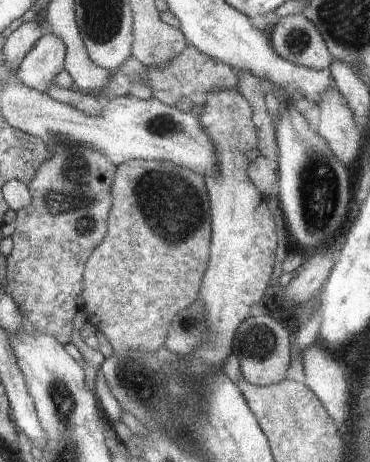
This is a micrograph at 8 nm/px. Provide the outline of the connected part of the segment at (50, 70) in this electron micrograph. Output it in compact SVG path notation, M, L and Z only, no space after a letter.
M49 31L27 56L18 71L18 76L29 88L47 92L56 80L57 74L64 71L66 56L67 48L61 42L61 38L57 38L55 32Z

